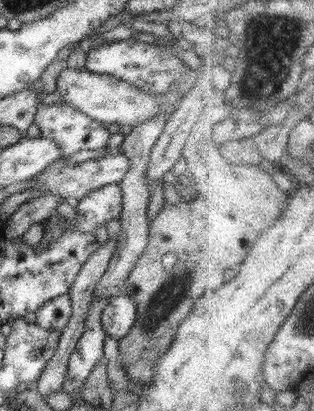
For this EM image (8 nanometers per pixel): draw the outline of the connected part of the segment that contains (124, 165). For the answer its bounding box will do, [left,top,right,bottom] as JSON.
[32,153,129,206]

